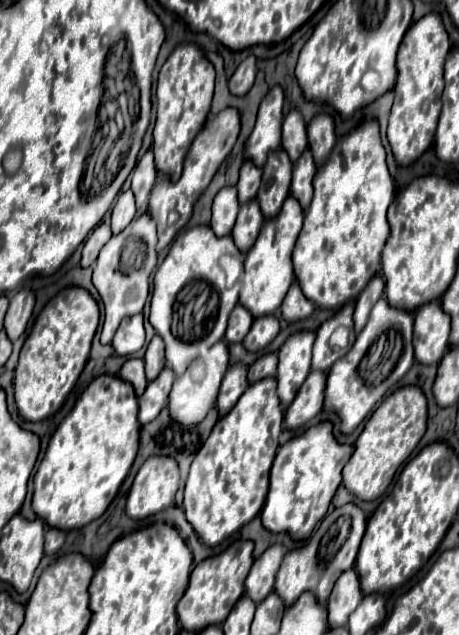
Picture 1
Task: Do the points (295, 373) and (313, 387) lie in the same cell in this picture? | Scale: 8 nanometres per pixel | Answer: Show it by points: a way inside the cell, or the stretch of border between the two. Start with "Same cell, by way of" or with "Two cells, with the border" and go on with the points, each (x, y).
Two cells, with the border (285, 410), (289, 408), (293, 399), (297, 396), (298, 390), (312, 369)

